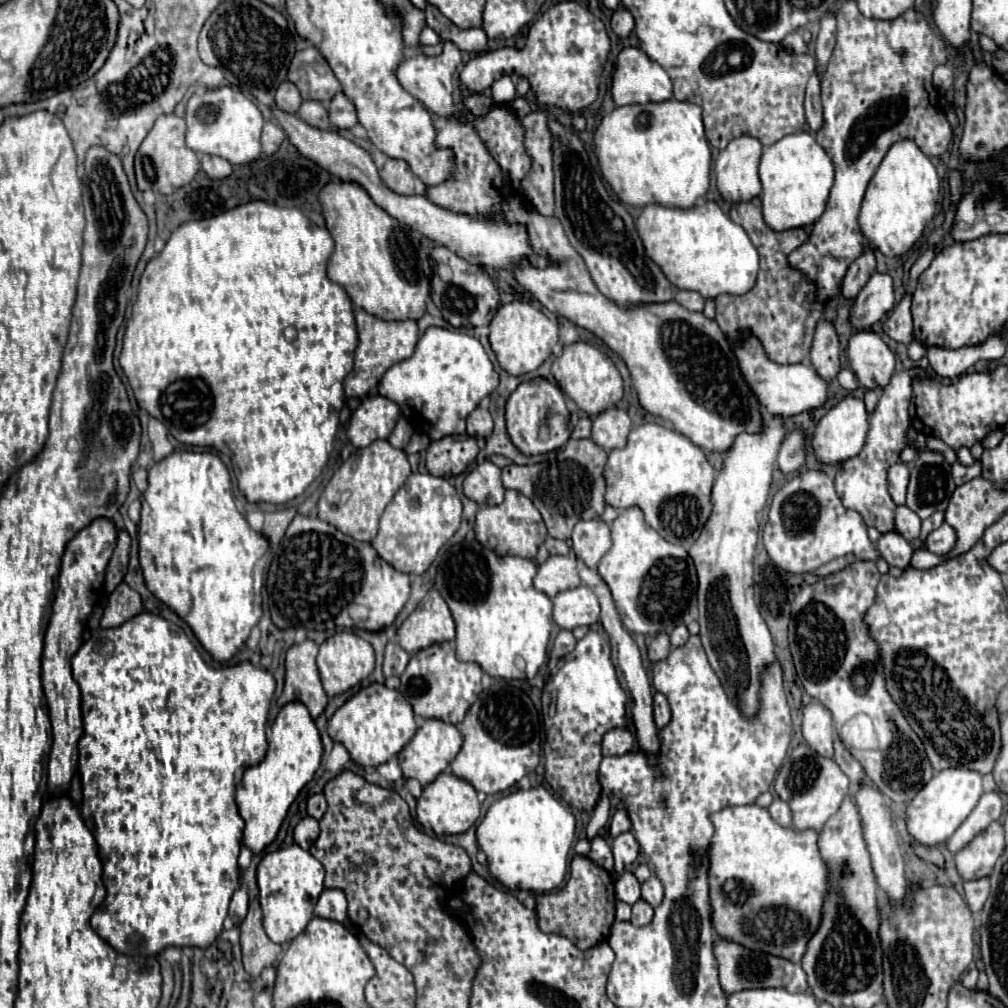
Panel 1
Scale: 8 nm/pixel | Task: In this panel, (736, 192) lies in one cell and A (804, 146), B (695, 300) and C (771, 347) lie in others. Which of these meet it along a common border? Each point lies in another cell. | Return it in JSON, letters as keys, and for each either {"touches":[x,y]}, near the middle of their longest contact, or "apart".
{"A":{"touches":[758,173]},"B":"apart","C":{"touches":[744,201]}}

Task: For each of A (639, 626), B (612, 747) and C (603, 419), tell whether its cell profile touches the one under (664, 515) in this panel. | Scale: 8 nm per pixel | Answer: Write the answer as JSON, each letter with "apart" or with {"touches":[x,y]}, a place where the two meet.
{"A":{"touches":[652,527]},"B":"apart","C":{"touches":[625,444]}}

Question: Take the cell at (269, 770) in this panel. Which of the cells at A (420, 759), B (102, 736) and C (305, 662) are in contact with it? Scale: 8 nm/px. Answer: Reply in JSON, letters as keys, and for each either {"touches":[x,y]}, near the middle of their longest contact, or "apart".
{"A":"apart","B":{"touches":[240,783]},"C":{"touches":[304,704]}}

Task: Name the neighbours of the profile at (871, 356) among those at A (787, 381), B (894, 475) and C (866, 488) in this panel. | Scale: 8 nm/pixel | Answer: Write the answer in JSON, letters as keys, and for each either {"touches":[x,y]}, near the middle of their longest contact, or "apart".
{"A":"apart","B":"apart","C":{"touches":[888,381]}}

